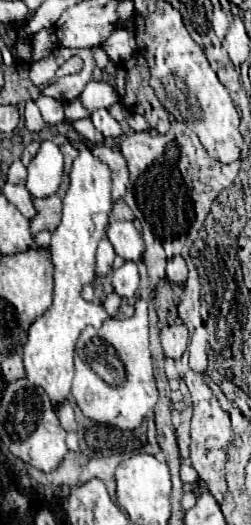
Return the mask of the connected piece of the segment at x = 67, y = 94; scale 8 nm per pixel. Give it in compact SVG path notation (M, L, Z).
M72 49L72 55L82 55L84 69L80 73L76 73L76 75L62 77L56 83L50 83L50 85L42 87L42 95L52 97L52 99L56 99L60 103L66 103L66 101L72 101L72 99L80 97L86 83L92 79L92 71L94 71L96 63L94 63L94 57L92 57L90 49Z

